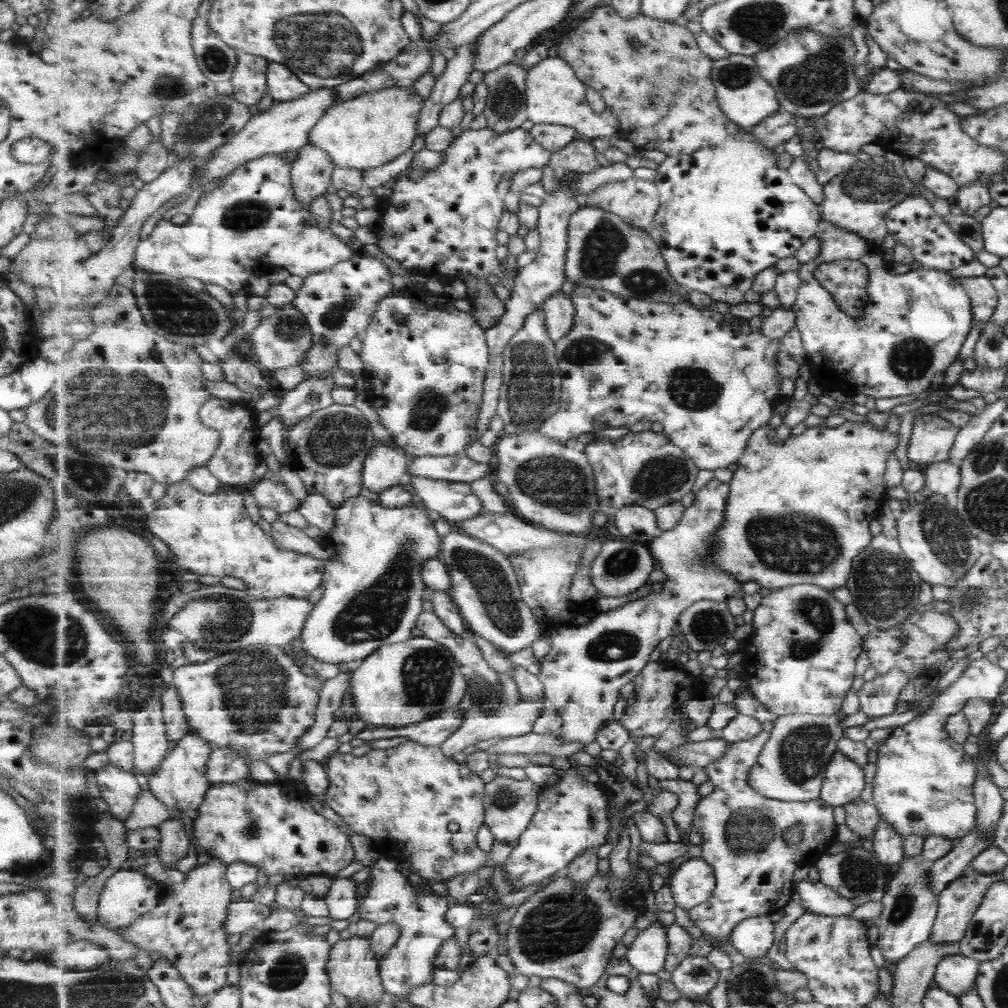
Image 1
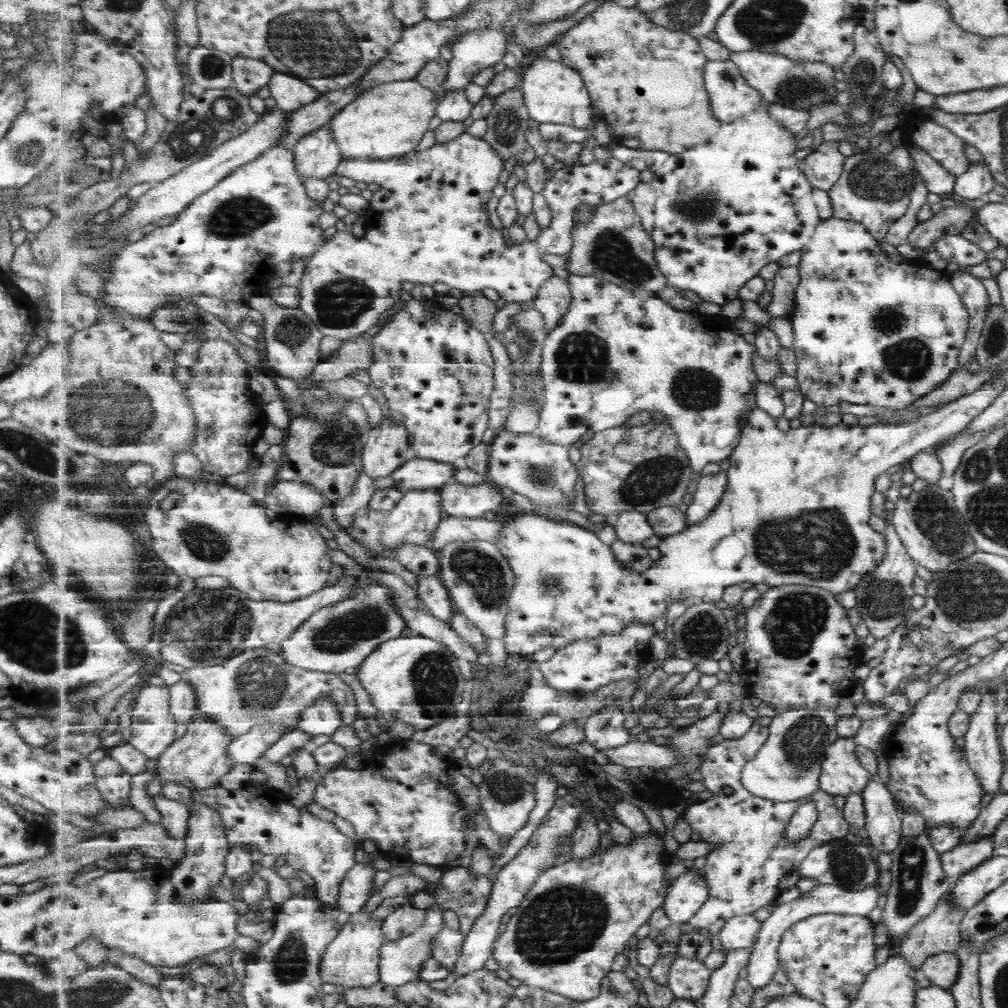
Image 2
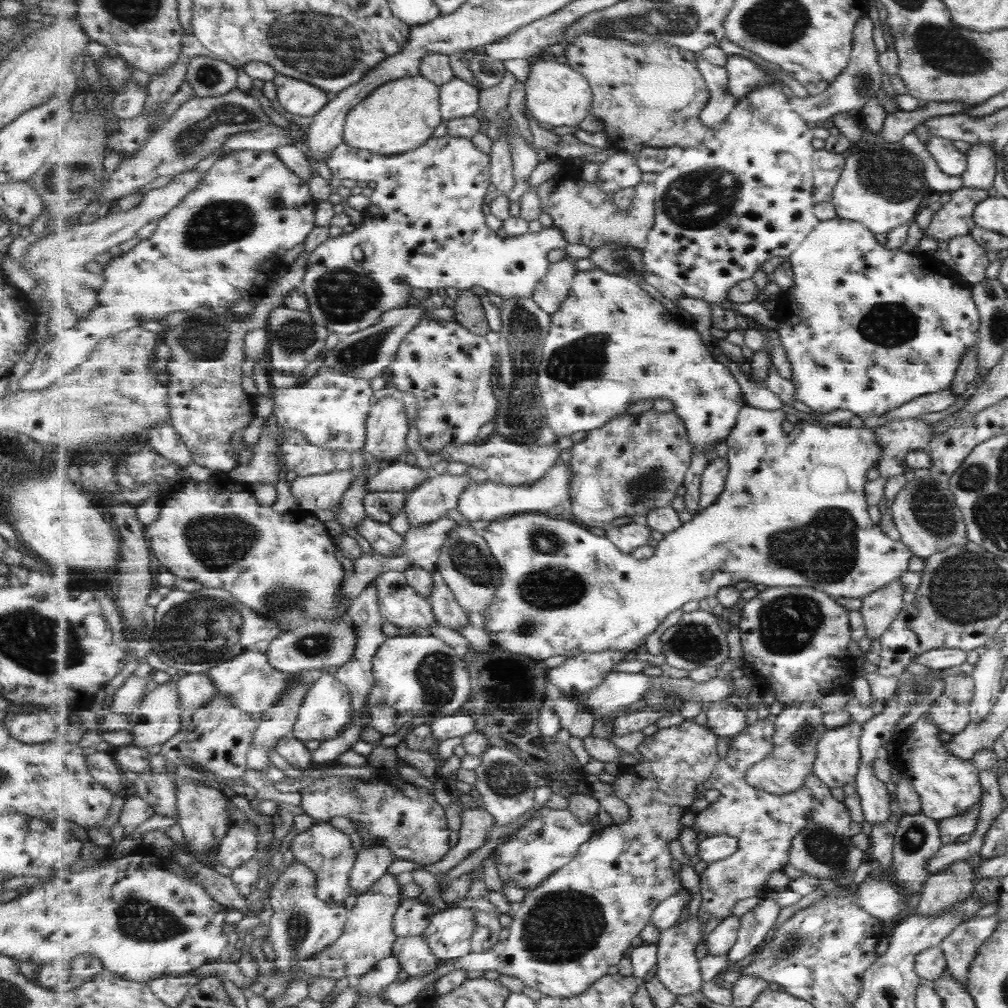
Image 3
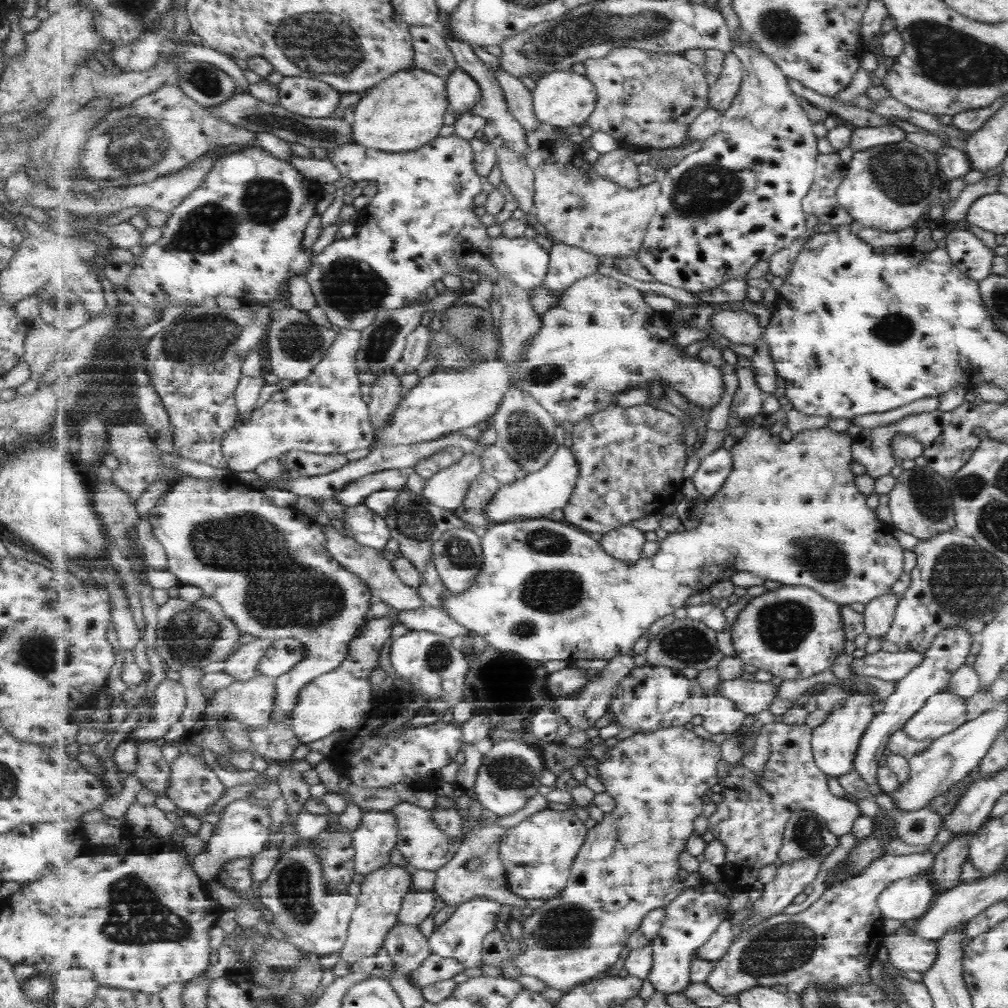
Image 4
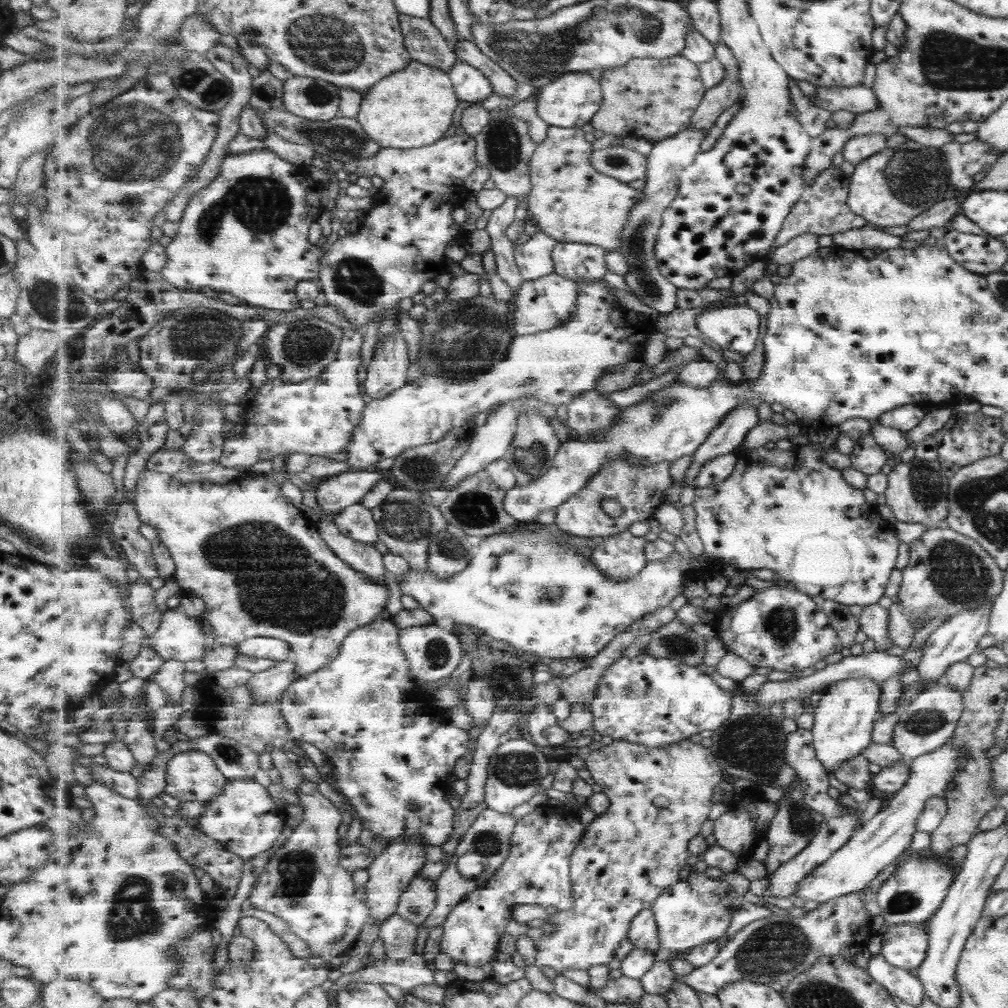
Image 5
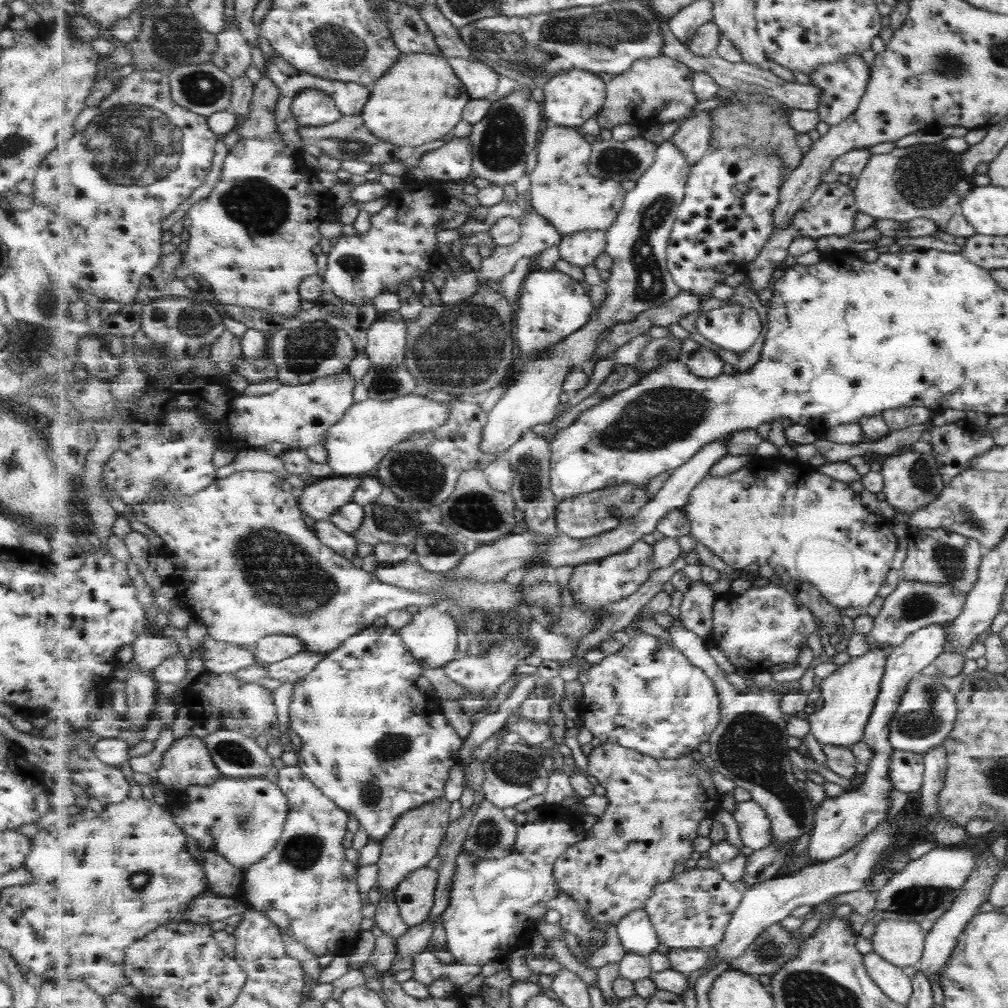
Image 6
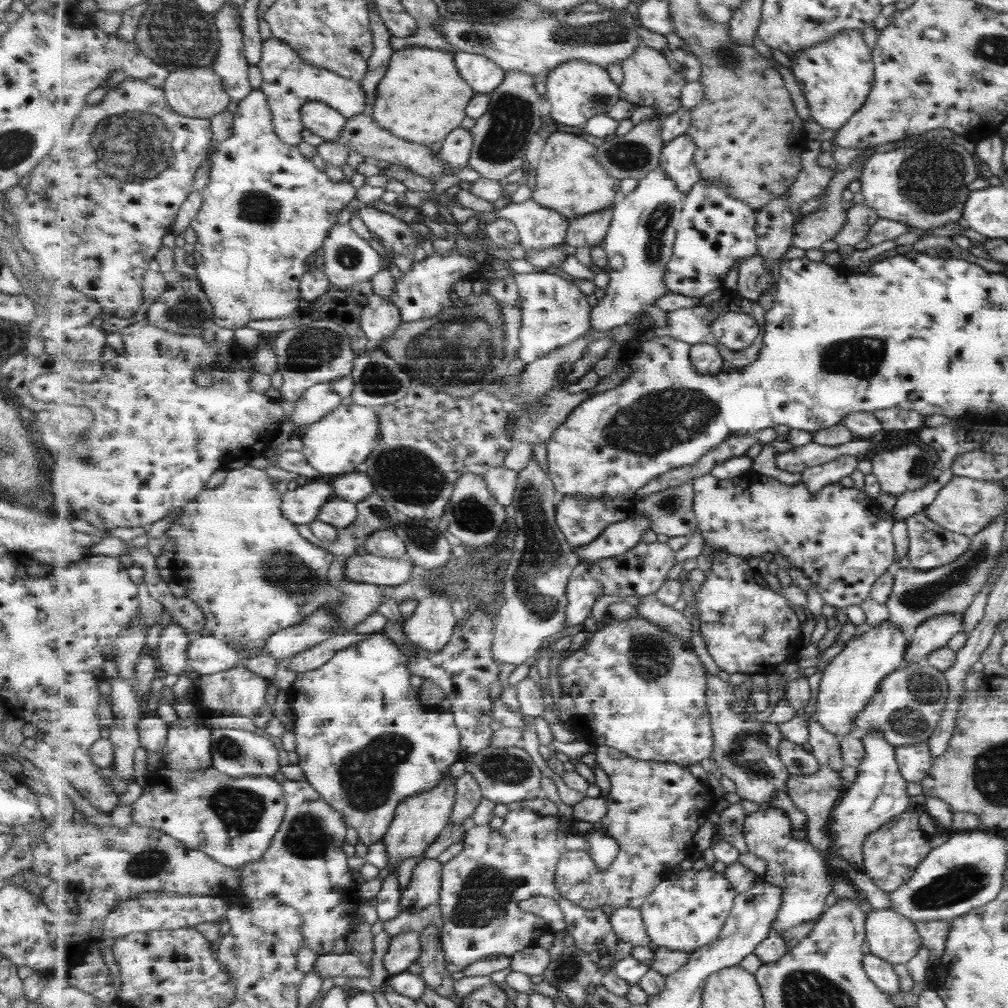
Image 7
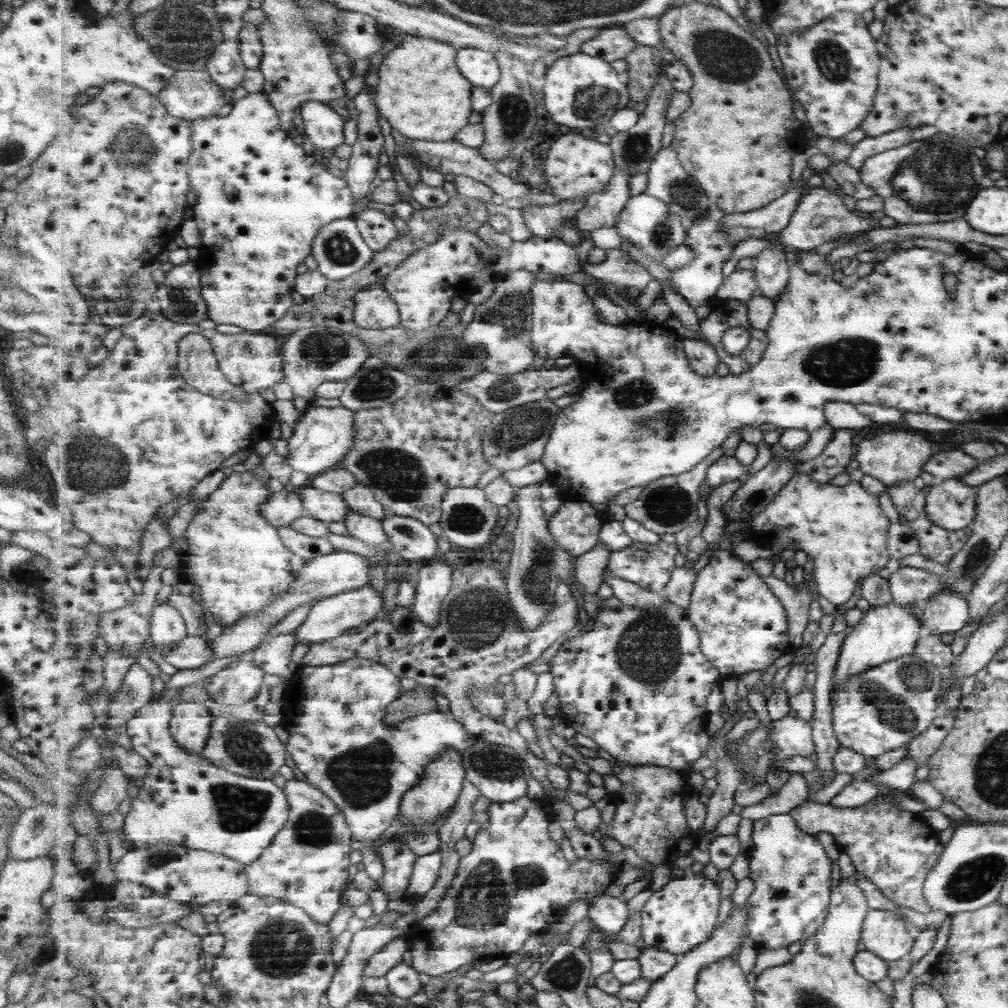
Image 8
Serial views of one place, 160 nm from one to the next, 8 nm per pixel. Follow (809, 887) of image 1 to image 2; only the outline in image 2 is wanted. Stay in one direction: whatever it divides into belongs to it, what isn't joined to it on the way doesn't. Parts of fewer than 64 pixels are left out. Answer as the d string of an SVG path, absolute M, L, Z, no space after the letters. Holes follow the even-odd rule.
M873 882L856 891L848 891L842 886L820 884L807 894L801 894L800 897L788 903L779 904L769 917L762 922L756 945L752 949L750 963L745 968L744 975L746 979L757 990L765 988L773 980L775 972L782 965L778 957L781 952L782 936L786 930L789 930L800 920L805 920L805 918L809 918L814 914L848 914L866 917L876 906L875 902L877 902L877 886Z

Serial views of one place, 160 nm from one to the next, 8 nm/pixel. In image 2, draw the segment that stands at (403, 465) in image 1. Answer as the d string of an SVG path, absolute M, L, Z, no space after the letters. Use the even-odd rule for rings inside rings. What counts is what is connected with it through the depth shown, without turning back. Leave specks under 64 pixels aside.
M384 418L376 427L367 433L364 446L364 471L374 480L379 476L392 476L401 465L413 458L412 448L409 446L408 428L402 424L395 424L389 418Z

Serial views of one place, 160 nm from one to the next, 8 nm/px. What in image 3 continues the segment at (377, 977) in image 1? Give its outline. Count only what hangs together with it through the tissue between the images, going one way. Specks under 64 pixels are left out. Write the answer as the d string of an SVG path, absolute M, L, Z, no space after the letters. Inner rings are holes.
M385 873L369 890L357 896L342 937L322 953L298 961L301 972L335 979L347 976L356 980L373 970L379 961L391 956L398 938L394 929L394 916L403 899L402 891L403 887L399 886L397 875Z

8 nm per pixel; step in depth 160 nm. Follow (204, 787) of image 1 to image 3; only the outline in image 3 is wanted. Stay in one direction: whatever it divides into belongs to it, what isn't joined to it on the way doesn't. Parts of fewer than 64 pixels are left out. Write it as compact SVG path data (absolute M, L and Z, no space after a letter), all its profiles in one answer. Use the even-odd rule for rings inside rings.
M217 695L206 706L195 711L188 726L182 727L173 739L161 746L160 752L174 766L189 758L199 764L202 770L217 775L218 780L237 781L249 767L248 752L252 749L257 721L235 708L229 698Z

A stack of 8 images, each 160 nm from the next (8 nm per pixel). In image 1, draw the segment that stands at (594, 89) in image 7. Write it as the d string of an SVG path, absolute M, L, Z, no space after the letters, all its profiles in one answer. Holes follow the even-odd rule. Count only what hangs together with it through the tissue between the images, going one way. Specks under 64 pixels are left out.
M548 57L529 68L527 76L527 116L534 124L559 124L583 134L585 139L595 137L614 137L619 135L621 121L606 107L600 114L595 114L587 102L587 90L582 79L575 74L574 67L566 60Z

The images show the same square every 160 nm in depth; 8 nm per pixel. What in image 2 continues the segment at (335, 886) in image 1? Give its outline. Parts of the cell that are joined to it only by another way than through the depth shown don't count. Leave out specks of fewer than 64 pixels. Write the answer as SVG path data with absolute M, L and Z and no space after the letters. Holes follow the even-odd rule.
M357 863L342 882L337 911L350 915L363 910L372 897L375 884L375 868L368 863Z

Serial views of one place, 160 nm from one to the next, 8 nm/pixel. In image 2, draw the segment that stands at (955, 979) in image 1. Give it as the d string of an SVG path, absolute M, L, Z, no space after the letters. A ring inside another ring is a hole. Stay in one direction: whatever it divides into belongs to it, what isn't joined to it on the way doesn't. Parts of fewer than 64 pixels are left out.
M942 952L928 956L920 970L931 985L948 989L957 978L959 961L954 952Z

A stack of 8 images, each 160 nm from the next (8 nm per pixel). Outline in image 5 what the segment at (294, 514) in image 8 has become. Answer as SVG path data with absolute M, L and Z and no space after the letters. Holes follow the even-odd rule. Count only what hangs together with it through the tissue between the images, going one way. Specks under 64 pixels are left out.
M351 470L319 482L315 491L316 502L333 514L348 506L359 504L366 492L383 476L379 470Z

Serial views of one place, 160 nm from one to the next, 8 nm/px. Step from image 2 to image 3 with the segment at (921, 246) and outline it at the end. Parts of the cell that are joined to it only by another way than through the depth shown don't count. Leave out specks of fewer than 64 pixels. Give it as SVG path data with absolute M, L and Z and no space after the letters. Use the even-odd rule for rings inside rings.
M959 187L950 191L950 200L933 212L923 235L931 236L937 242L967 235L975 226L972 216L974 206L987 196L986 190L978 188Z

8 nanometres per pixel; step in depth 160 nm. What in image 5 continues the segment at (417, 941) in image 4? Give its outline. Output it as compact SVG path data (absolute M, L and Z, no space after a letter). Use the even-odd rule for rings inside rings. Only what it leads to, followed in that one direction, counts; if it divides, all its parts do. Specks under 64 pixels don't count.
M397 912L382 922L379 938L384 943L385 956L398 961L405 960L415 955L415 942L419 938L419 928Z

